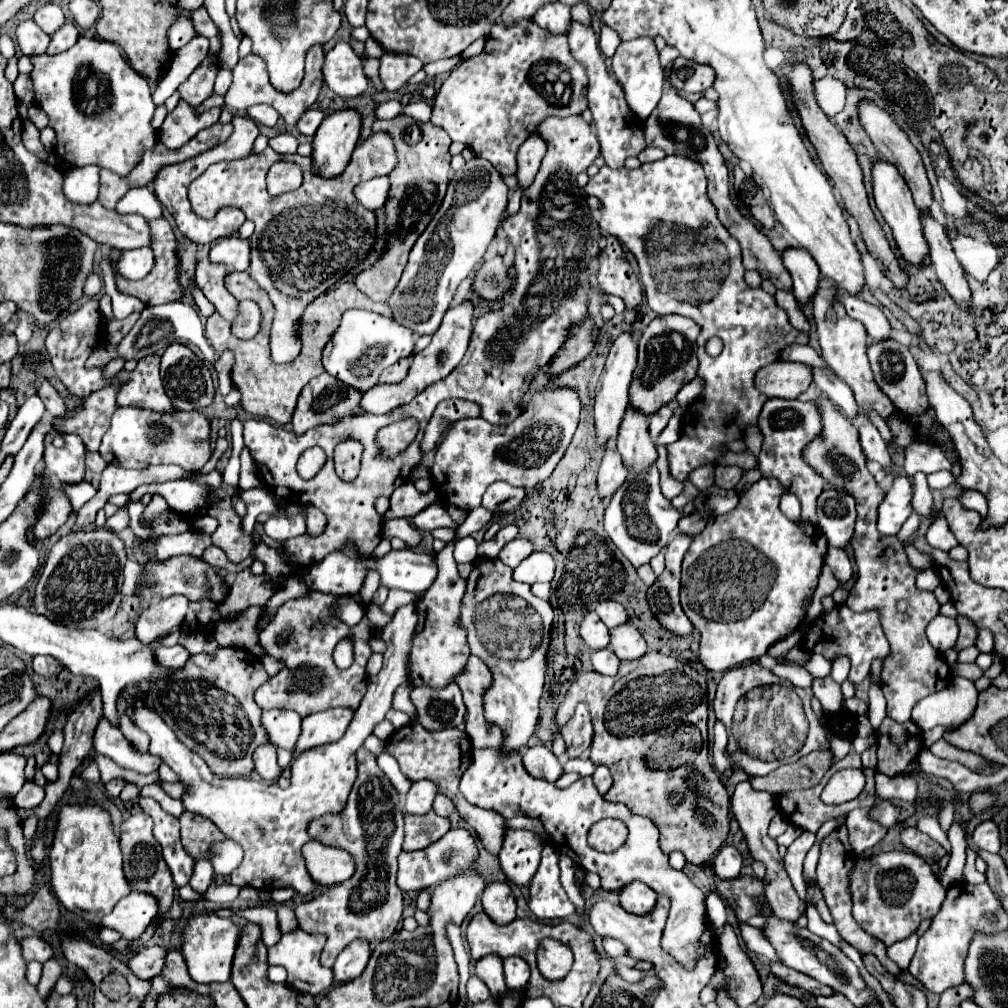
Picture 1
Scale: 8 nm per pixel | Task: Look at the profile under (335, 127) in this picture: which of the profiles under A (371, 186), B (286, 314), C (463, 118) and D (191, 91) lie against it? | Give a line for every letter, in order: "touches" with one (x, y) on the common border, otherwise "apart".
A: apart
B: touches (338, 173)
C: apart
D: apart

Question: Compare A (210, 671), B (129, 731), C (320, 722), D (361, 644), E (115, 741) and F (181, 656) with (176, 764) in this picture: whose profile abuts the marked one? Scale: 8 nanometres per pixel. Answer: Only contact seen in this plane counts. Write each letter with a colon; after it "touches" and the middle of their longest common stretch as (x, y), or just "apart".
A: touches (187, 746)
B: touches (141, 730)
C: touches (332, 741)
D: touches (364, 694)
E: touches (157, 755)
F: apart

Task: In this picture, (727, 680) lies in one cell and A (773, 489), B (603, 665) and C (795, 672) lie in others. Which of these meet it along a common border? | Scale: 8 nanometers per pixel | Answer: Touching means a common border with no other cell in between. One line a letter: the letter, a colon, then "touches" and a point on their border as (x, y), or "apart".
A: touches (740, 663)
B: apart
C: touches (778, 676)

